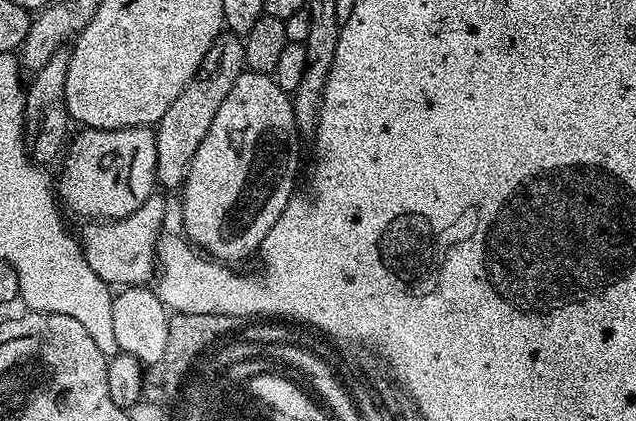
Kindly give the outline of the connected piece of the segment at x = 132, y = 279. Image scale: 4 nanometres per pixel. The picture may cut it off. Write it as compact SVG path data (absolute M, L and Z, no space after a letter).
M154 193L148 201L139 205L139 209L135 209L135 213L122 219L89 221L84 226L81 235L79 231L79 242L87 257L87 265L91 265L91 269L95 269L95 273L102 281L122 288L145 285L154 278L157 269L157 245L161 242L162 234L166 230L165 203L160 199L160 194Z

